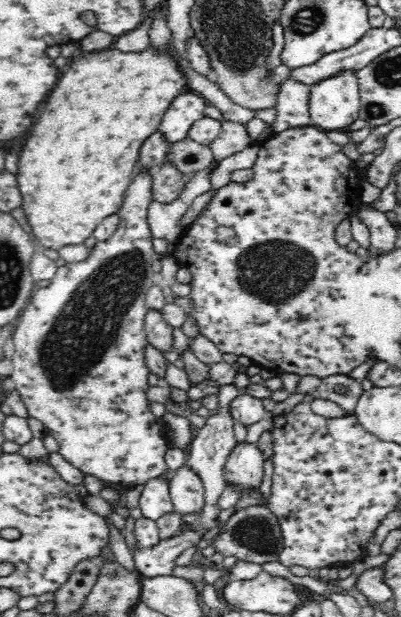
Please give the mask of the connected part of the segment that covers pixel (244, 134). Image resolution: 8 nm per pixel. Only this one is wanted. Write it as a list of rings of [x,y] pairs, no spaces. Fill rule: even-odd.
[[[220,121],[220,132],[210,143],[213,156],[217,162],[229,158],[251,145],[247,126],[239,121]]]

